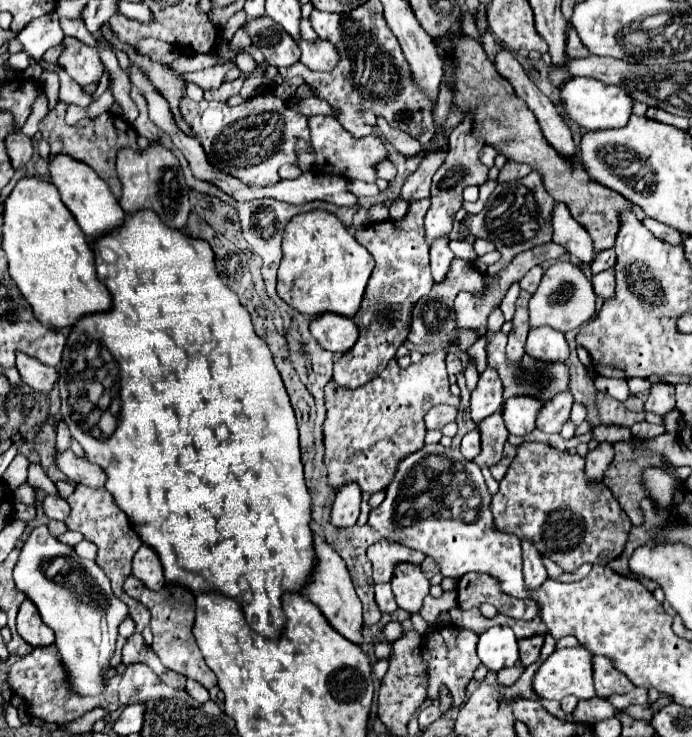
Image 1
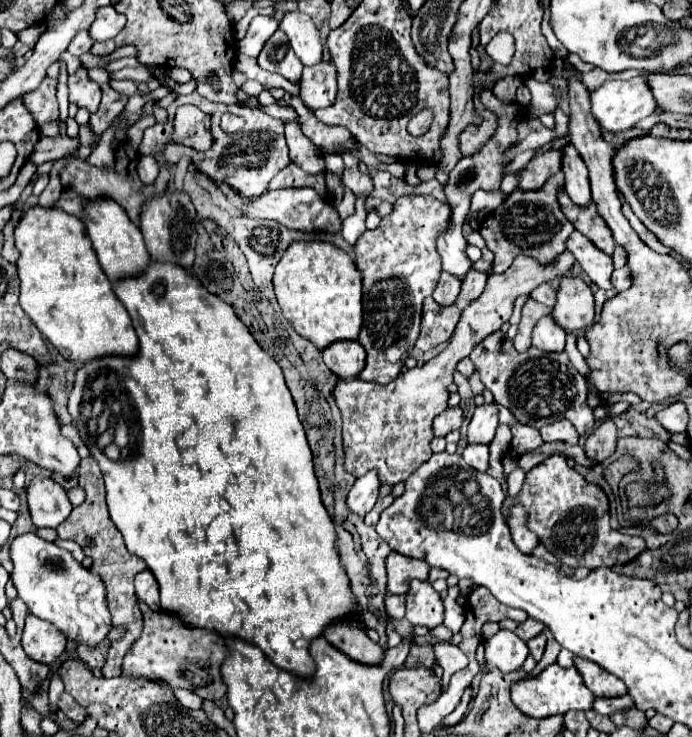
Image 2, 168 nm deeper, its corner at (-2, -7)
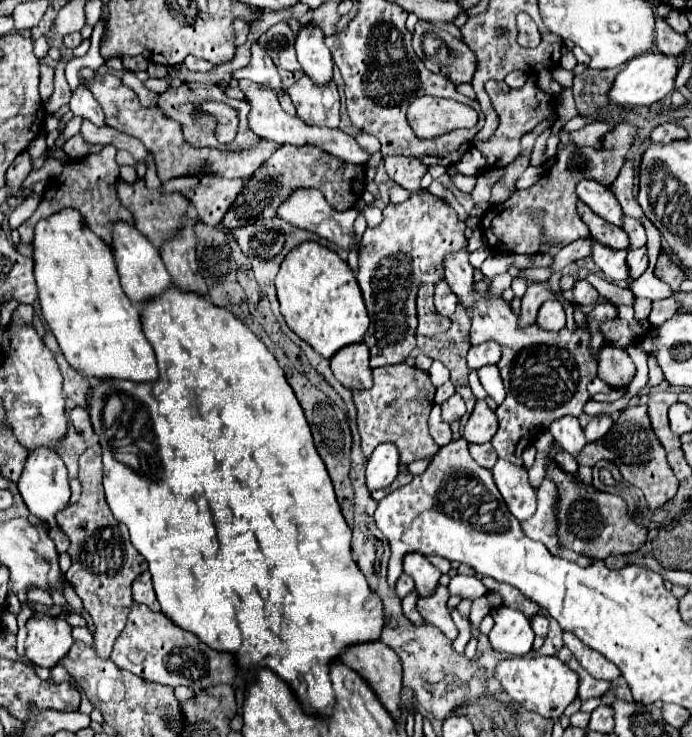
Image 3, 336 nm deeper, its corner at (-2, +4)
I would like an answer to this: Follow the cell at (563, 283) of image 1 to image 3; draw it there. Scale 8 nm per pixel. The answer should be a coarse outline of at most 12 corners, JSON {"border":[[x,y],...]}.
{"border":[[586,280],[574,286],[574,302],[578,306],[592,306],[600,298],[594,286]]}

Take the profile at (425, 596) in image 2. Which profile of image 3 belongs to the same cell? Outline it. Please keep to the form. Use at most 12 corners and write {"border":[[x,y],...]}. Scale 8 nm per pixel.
{"border":[[448,588],[418,600],[420,616],[440,628],[450,640],[458,628],[446,606]]}

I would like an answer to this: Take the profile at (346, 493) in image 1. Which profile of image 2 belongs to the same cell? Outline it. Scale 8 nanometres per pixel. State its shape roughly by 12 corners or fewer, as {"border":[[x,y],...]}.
{"border":[[374,471],[356,479],[346,497],[348,509],[360,519],[378,499]]}

